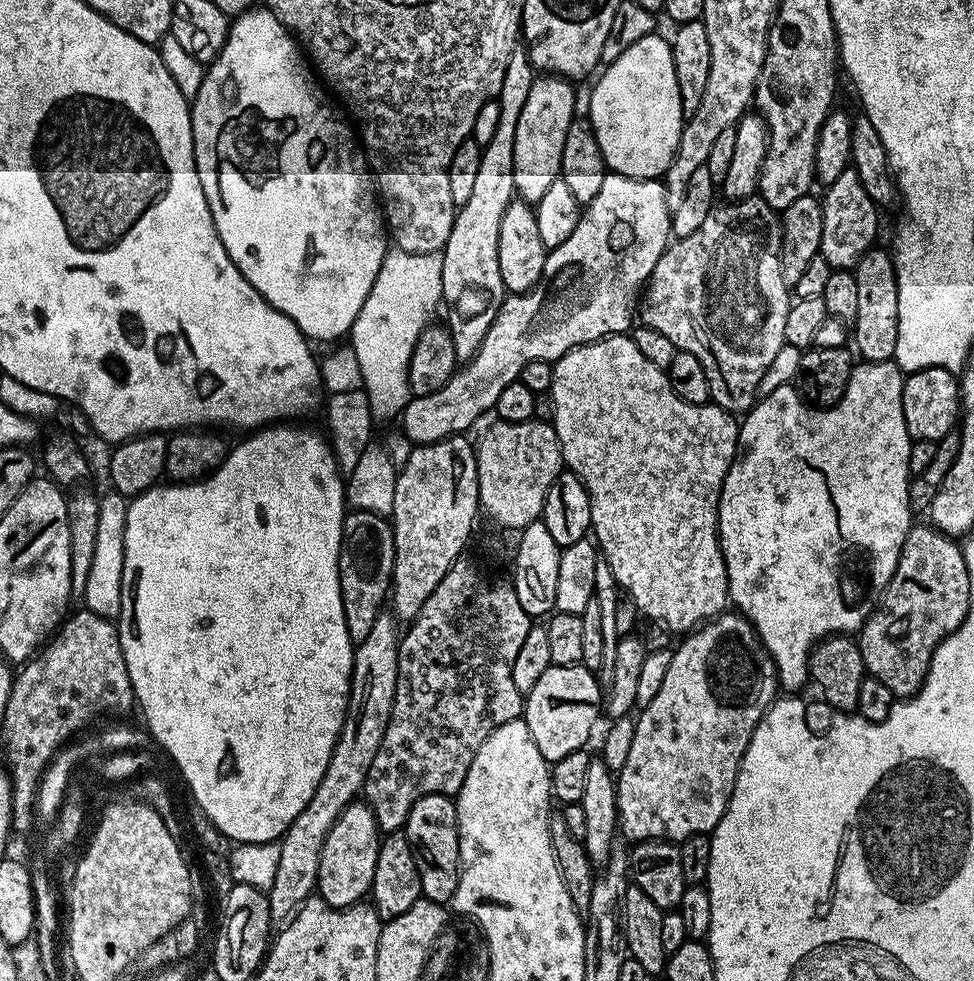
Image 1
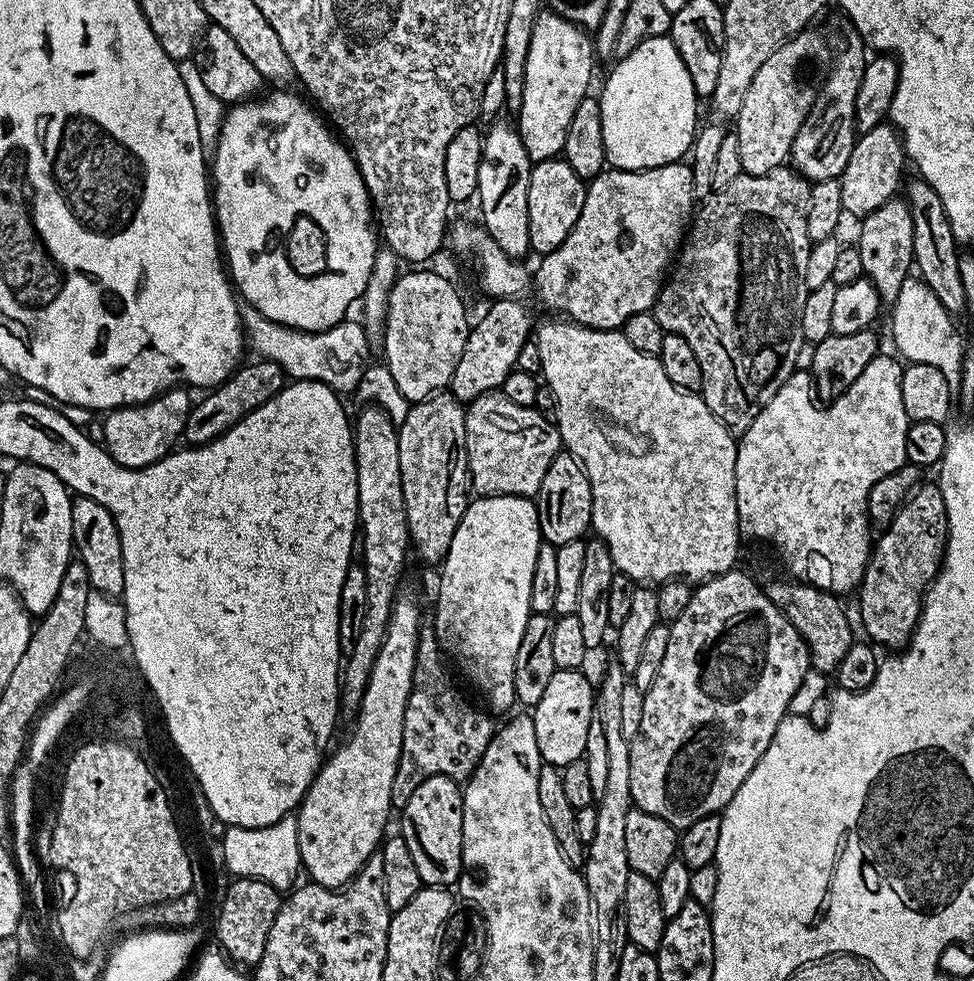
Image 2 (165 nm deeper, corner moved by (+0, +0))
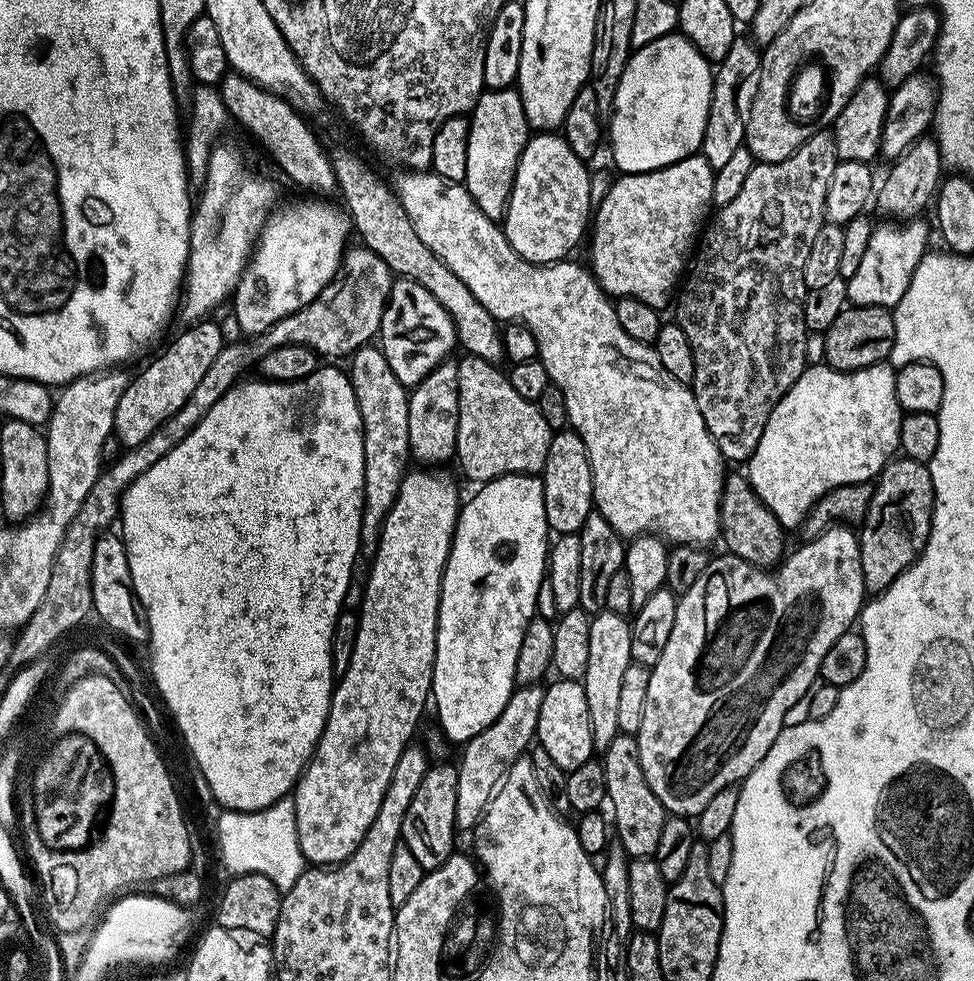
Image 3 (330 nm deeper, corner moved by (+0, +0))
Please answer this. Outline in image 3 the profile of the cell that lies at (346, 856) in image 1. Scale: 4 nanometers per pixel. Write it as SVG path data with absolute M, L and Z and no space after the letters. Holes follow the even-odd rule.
M424 466L417 469L417 472L405 472L398 498L394 498L394 506L390 506L390 514L384 519L380 541L370 556L372 565L364 584L364 601L358 607L360 625L354 654L346 674L335 681L324 733L294 789L298 846L312 866L341 864L358 850L358 842L370 830L370 822L378 818L378 806L382 806L386 786L390 786L390 774L394 774L402 750L413 743L412 735L420 724L420 715L430 704L440 587L452 549L456 519L460 516L462 495L444 470L429 470Z

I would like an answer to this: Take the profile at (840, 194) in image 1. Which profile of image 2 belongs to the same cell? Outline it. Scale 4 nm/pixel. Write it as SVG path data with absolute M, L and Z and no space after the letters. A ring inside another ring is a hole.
M885 122L874 126L874 130L857 135L854 150L850 150L850 162L842 170L839 182L842 186L842 206L849 217L863 218L869 216L882 202L890 202L901 191L900 175L906 168L904 142L899 132L891 123Z

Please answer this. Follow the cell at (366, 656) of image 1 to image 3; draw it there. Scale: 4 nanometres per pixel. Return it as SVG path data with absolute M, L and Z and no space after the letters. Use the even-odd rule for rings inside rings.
M379 346L359 348L352 353L350 363L352 389L364 427L364 509L360 523L360 550L371 554L376 551L386 514L390 514L390 506L394 506L394 498L398 498L402 478L410 468L409 389L398 382Z

